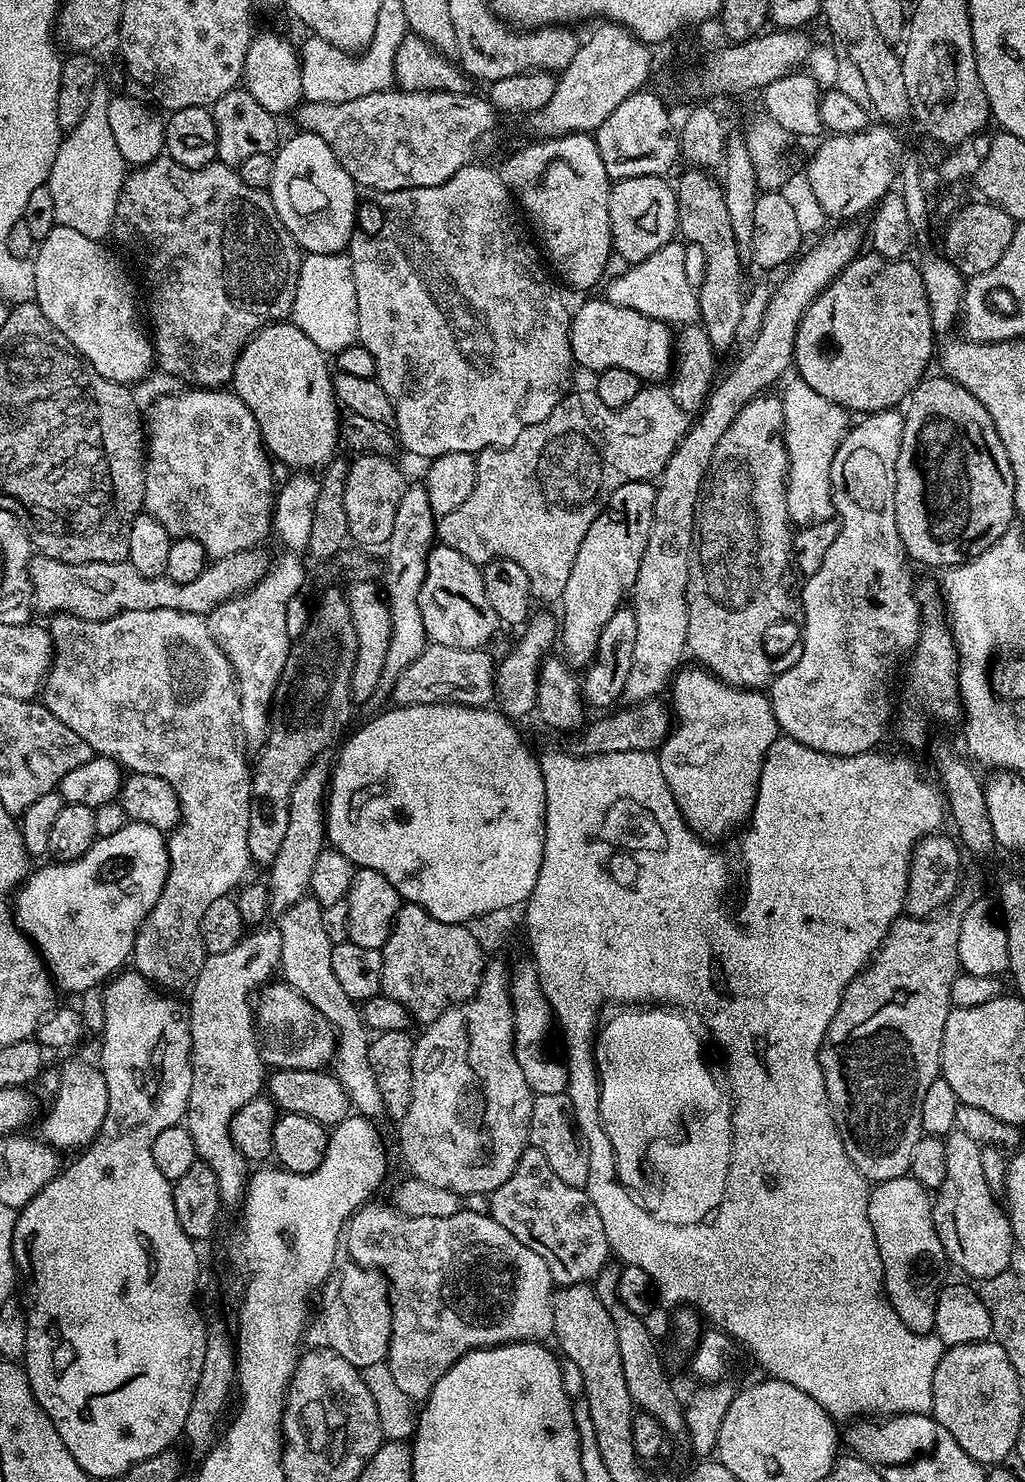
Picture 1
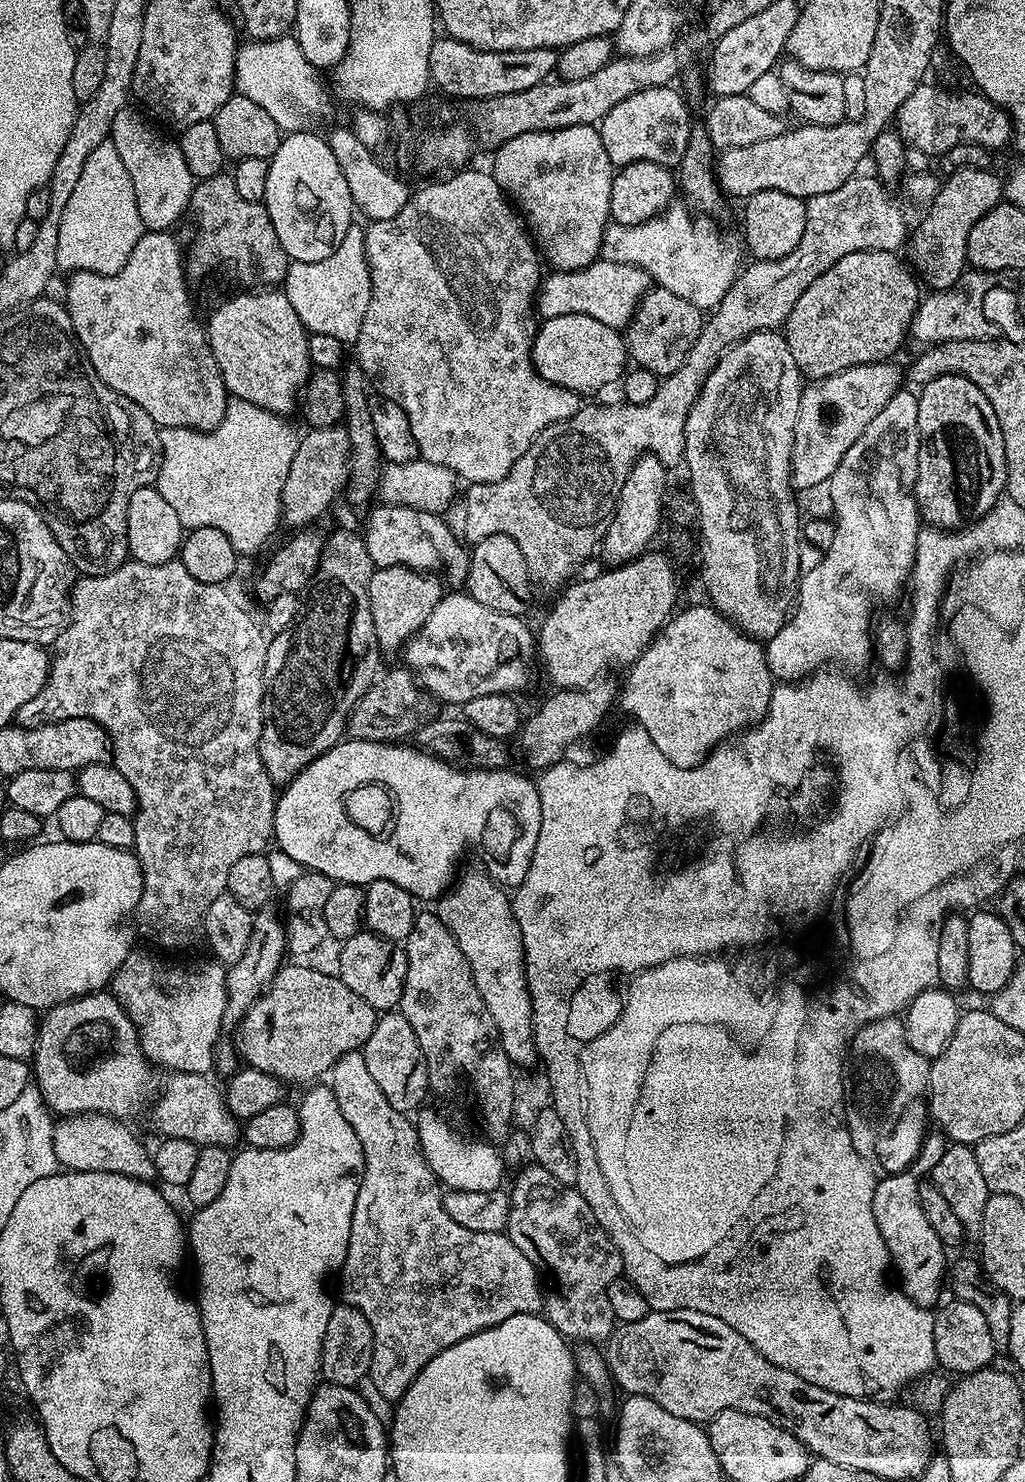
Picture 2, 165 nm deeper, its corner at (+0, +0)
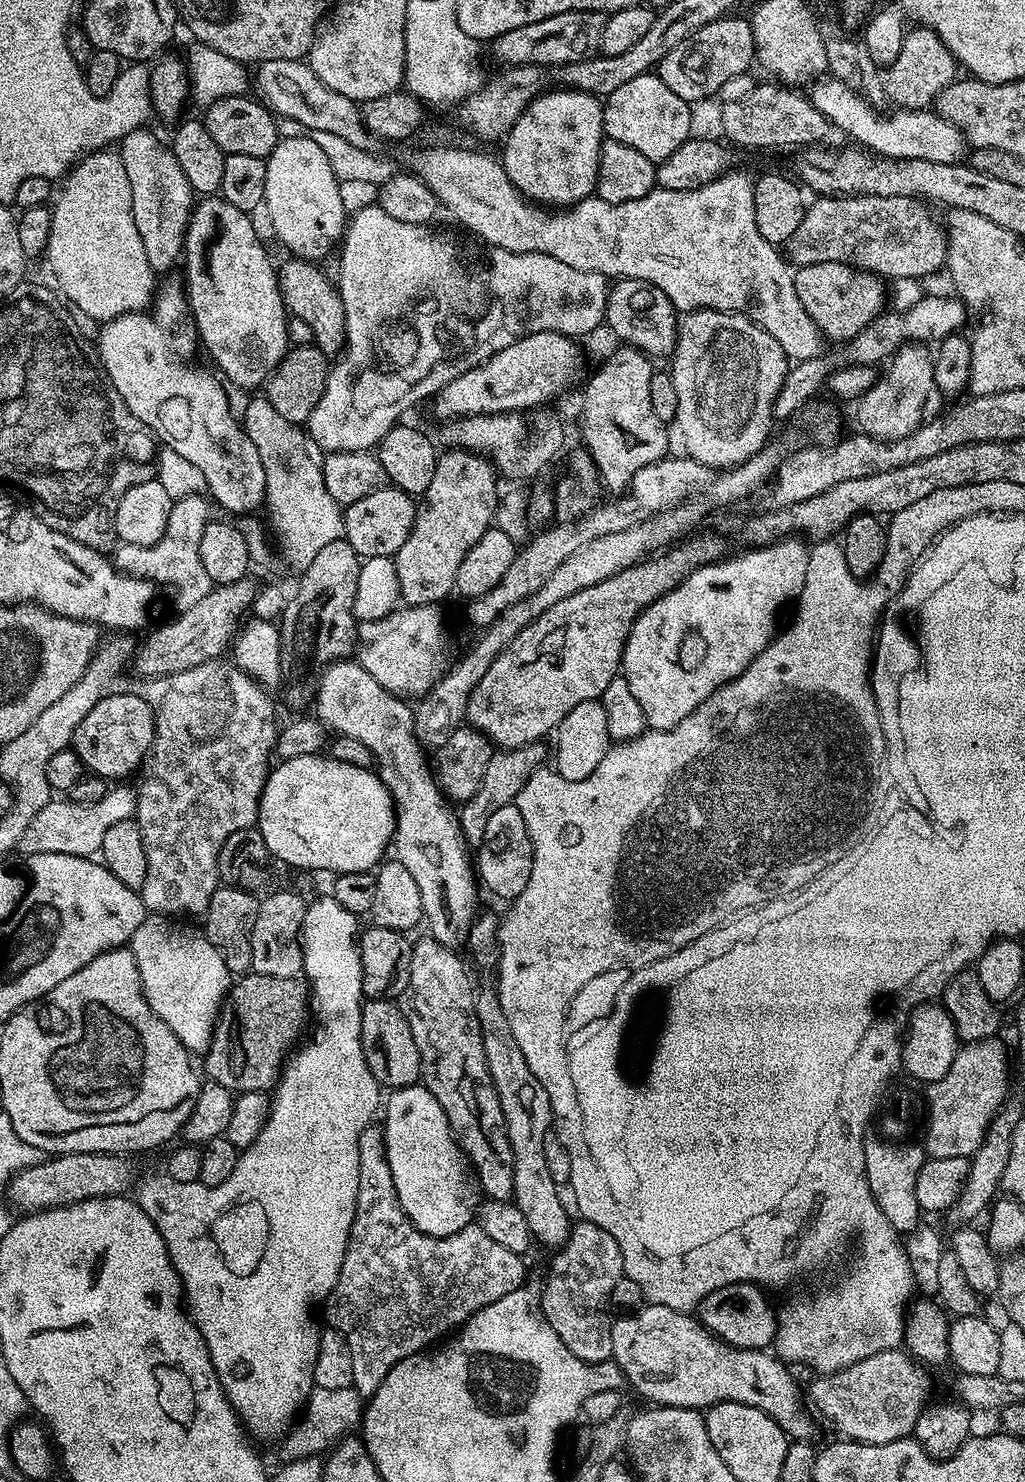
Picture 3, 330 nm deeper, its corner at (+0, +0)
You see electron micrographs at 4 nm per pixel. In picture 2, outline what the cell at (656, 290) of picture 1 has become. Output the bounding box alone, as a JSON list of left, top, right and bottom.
[534,258,650,330]

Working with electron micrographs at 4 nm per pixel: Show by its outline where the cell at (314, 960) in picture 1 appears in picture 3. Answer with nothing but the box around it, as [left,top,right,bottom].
[322,1127,526,1398]

